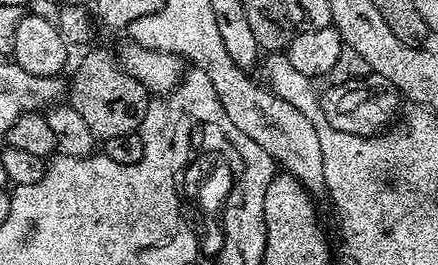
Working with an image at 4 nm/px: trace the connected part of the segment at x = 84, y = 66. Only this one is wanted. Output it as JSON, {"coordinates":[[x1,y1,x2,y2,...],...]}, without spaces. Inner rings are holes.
{"coordinates":[[105,48,91,49,78,62,73,81,70,79,67,84,67,103,79,110,97,142,138,131,149,109,150,99,151,93,145,89,143,82,135,79,120,59]]}

